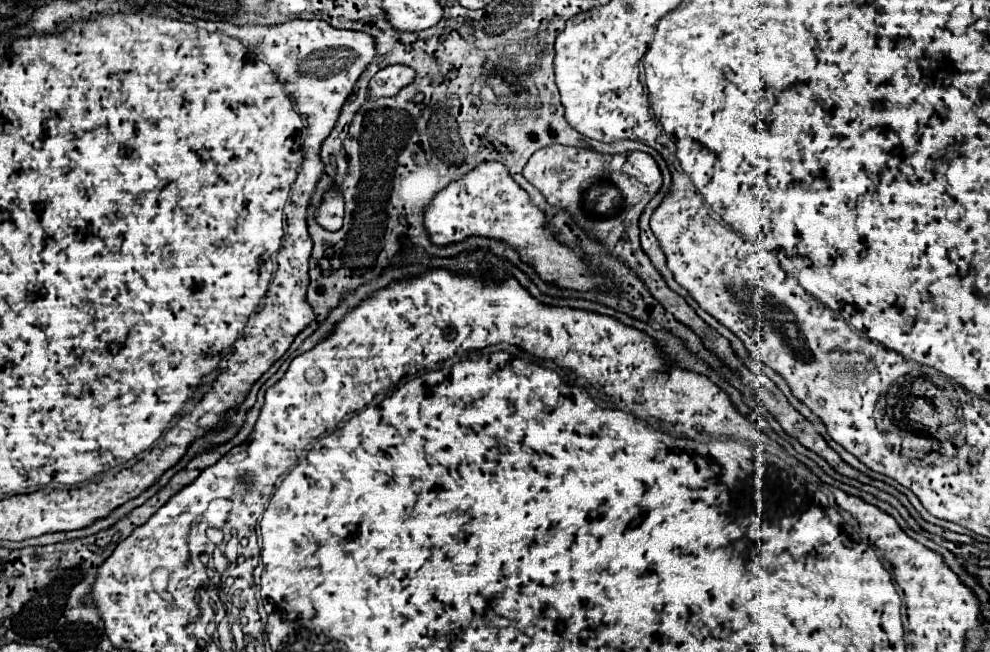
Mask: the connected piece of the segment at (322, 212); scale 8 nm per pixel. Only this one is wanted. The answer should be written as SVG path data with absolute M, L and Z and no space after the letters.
M334 189L324 195L324 203L316 211L316 221L328 231L336 231L342 227L342 215L344 215L344 199L340 191Z

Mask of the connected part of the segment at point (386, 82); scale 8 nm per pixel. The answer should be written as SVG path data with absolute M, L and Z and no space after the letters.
M392 65L380 69L368 83L368 99L382 99L396 95L404 85L414 79L414 71L406 65Z

